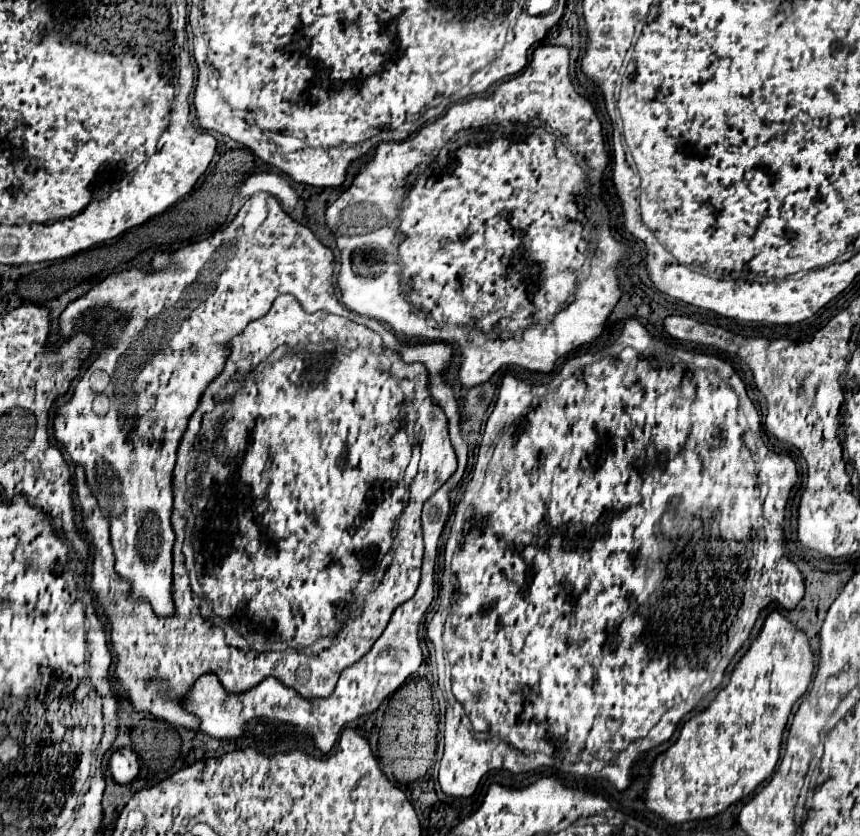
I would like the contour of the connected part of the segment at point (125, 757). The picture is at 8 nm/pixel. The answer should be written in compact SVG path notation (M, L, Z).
M117 749L109 757L109 769L117 783L129 783L137 777L139 763L131 749Z

